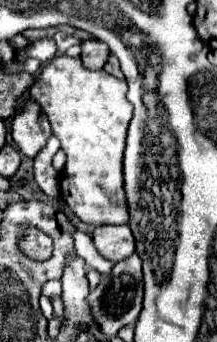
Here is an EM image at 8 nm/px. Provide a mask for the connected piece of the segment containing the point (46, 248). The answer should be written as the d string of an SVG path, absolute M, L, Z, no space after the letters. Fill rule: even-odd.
M22 228L22 236L18 240L18 246L20 246L20 252L24 256L28 256L30 260L34 260L34 262L48 260L48 256L52 254L52 240L50 240L50 236L46 236L38 228ZM32 232L38 232L38 234L32 234Z

